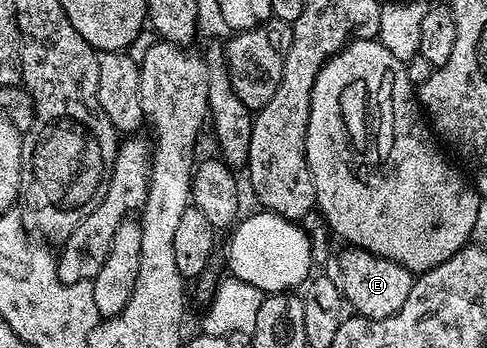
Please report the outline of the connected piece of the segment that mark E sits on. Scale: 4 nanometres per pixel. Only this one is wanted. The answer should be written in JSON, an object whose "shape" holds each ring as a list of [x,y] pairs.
{"shape":[[[347,246],[347,251],[338,259],[338,275],[336,282],[342,289],[343,300],[351,312],[363,319],[387,319],[400,309],[404,309],[404,301],[408,301],[408,293],[412,293],[415,276],[392,259],[385,259],[362,247]]]}

